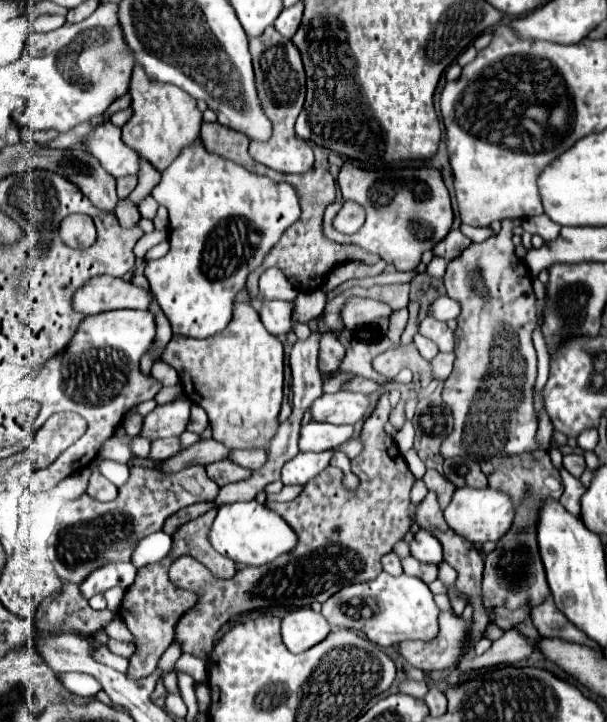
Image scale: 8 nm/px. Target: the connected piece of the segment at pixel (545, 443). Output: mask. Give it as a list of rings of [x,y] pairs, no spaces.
[[[543,411],[543,413],[541,413],[541,421],[539,421],[539,431],[537,431],[537,443],[539,443],[539,449],[547,451],[547,447],[551,445],[551,435],[553,435],[553,425],[551,425],[547,413]]]

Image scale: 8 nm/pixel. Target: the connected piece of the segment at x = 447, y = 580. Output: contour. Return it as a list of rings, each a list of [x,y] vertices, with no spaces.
[[[443,561],[443,563],[439,563],[439,579],[441,579],[447,587],[451,587],[451,585],[455,585],[457,571],[455,571],[451,565],[447,565],[447,563]]]

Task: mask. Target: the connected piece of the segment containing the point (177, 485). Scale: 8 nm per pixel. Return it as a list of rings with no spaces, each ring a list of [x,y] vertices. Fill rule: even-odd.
[[[133,465],[129,471],[129,481],[119,487],[119,495],[113,501],[101,503],[83,493],[59,509],[47,539],[47,555],[63,583],[81,585],[91,571],[107,563],[131,561],[137,541],[161,531],[167,517],[193,503],[213,501],[219,493],[217,483],[205,475],[203,465],[187,467],[175,475],[165,475],[141,465]]]

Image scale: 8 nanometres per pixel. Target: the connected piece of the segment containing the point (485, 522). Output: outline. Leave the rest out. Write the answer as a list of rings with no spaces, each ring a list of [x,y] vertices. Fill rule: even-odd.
[[[463,487],[455,491],[449,507],[445,509],[445,521],[457,535],[463,535],[463,539],[471,543],[499,541],[513,523],[513,503],[507,495],[499,491],[491,491],[489,487],[485,489]]]

